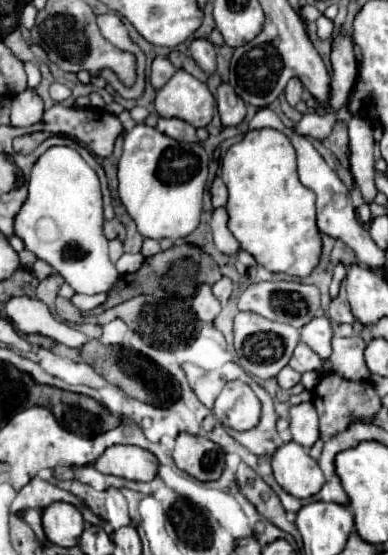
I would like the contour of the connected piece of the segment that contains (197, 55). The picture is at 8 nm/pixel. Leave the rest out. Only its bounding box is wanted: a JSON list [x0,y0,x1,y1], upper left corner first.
[189,38,215,74]

